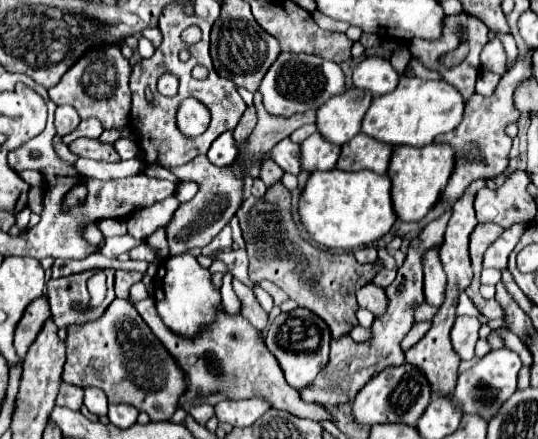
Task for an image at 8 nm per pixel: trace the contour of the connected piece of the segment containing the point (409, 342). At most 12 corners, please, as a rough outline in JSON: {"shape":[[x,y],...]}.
{"shape":[[431,321],[415,323],[403,339],[403,351],[411,349],[425,337]]}

